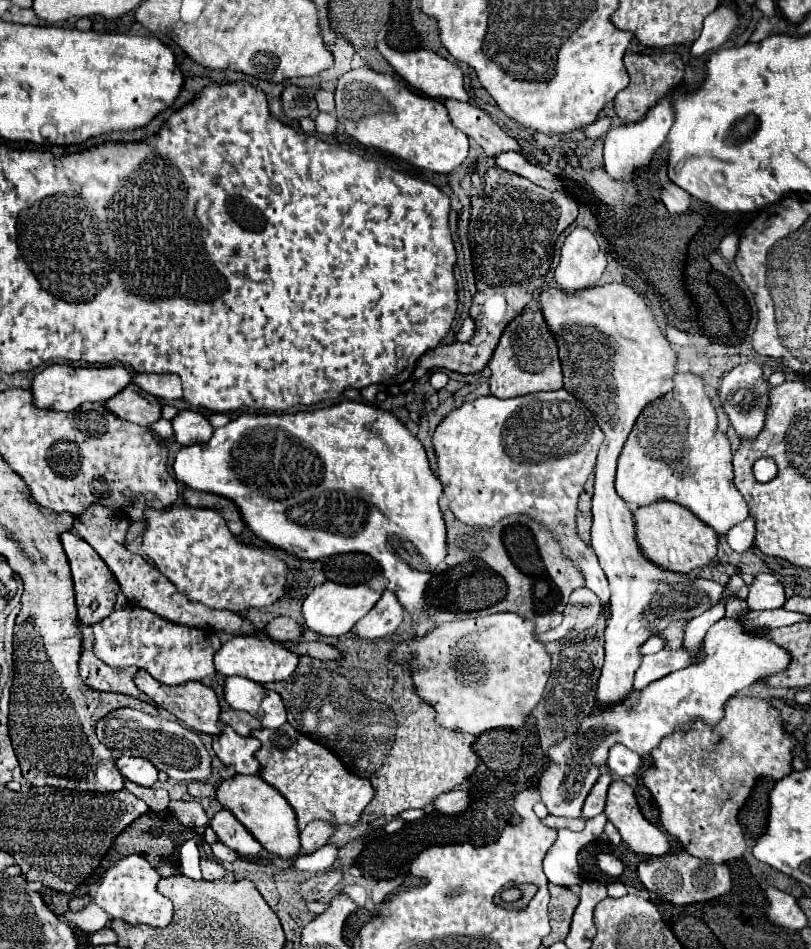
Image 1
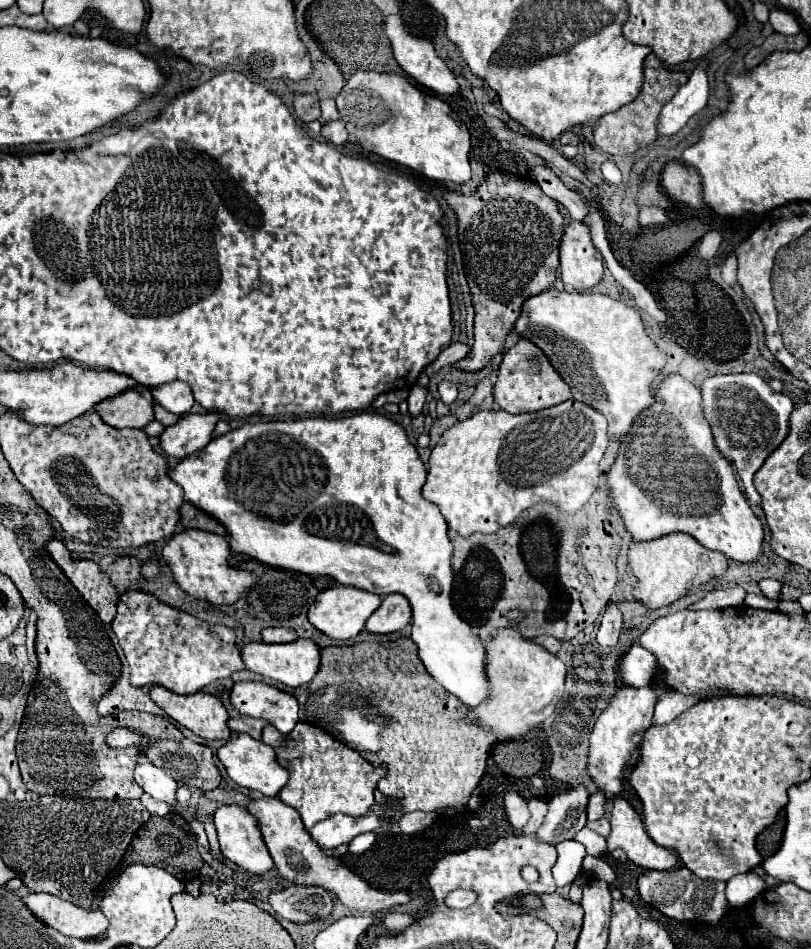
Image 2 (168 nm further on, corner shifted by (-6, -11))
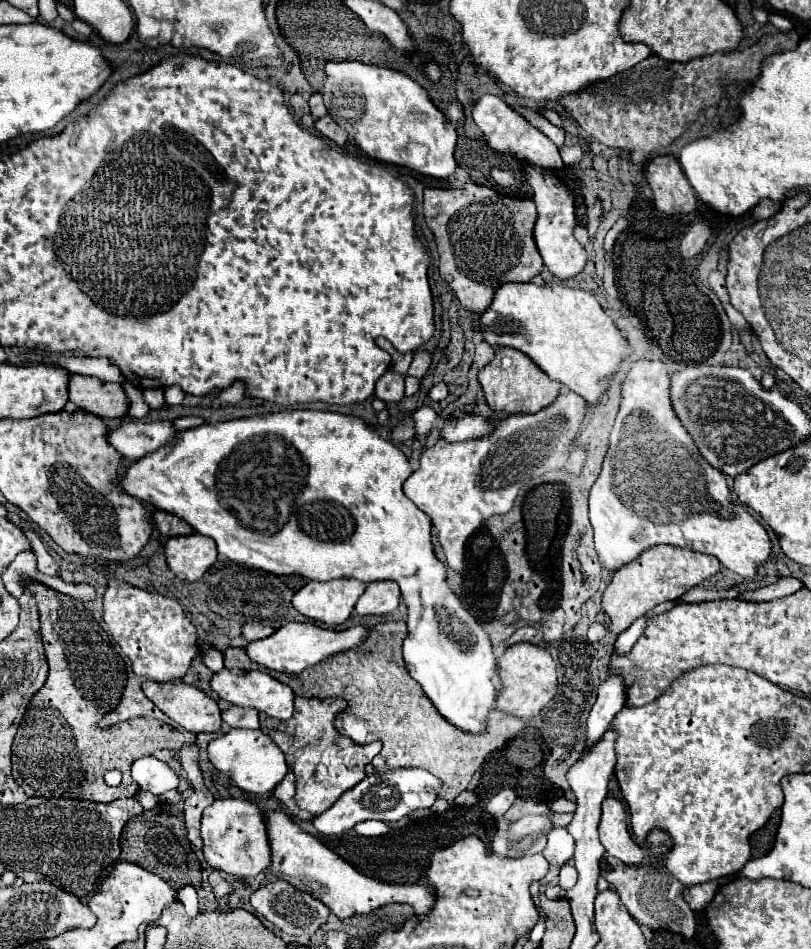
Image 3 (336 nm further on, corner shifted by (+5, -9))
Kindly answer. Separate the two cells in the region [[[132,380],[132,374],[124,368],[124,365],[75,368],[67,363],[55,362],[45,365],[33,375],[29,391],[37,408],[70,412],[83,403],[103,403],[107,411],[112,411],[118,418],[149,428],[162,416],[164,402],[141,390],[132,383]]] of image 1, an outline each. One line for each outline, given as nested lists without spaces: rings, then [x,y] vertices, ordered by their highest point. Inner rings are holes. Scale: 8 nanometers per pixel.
[[[49,363],[40,368],[31,378],[29,391],[37,408],[54,410],[55,412],[70,412],[83,403],[103,403],[117,392],[124,391],[132,383],[132,374],[124,365],[103,368],[75,368],[67,363]]]
[[[130,383],[124,391],[117,392],[116,396],[103,404],[107,411],[112,411],[118,418],[149,428],[162,416],[164,402],[141,390],[135,383]]]

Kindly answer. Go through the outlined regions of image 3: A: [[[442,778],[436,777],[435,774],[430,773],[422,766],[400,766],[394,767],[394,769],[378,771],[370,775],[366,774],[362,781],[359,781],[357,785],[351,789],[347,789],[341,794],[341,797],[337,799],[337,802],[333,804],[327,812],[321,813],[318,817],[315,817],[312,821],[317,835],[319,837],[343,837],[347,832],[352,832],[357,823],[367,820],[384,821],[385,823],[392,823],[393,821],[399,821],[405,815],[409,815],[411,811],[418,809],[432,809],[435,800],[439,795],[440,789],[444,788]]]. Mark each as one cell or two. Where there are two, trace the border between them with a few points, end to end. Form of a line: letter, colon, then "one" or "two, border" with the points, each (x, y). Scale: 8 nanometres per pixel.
A: one

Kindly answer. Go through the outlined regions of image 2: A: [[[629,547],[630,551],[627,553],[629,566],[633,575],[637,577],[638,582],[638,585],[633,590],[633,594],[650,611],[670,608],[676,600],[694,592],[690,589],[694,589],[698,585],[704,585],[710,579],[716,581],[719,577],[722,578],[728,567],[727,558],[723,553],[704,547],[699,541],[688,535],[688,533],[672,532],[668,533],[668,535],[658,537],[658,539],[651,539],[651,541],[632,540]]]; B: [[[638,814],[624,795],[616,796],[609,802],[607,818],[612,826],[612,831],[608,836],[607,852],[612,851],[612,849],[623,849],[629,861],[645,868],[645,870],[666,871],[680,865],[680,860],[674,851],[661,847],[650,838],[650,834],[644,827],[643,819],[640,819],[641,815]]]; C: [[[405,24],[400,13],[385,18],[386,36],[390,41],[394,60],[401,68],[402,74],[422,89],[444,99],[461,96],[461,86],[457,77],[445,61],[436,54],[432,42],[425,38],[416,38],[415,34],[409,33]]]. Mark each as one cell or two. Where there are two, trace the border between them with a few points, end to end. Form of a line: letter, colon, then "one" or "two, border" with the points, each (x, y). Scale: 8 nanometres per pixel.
A: one
B: one
C: one

